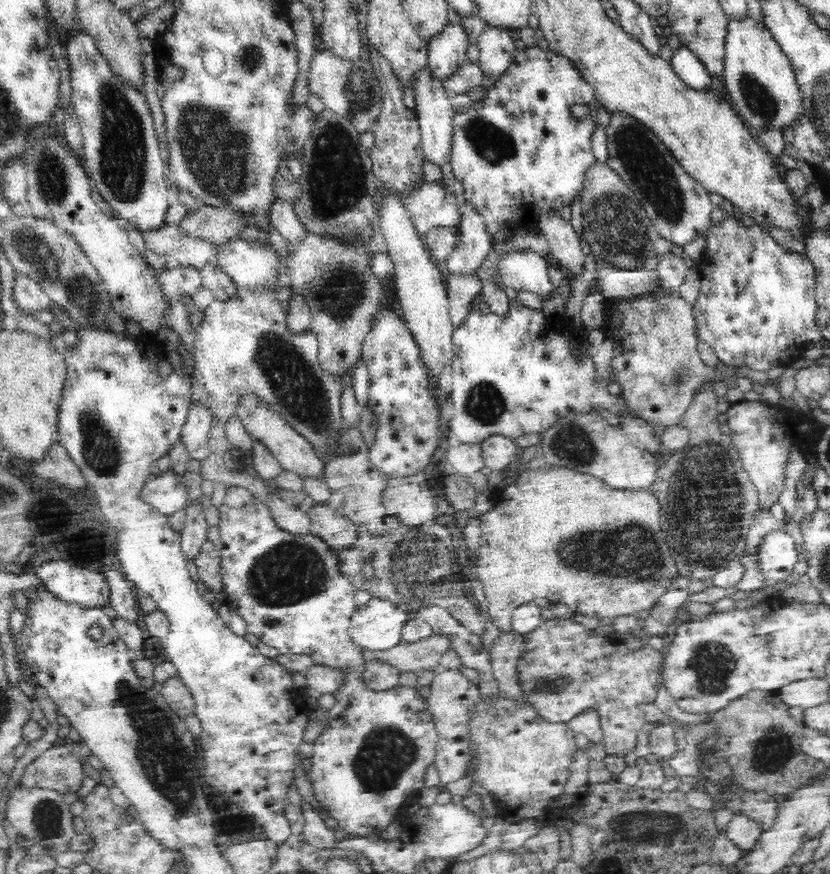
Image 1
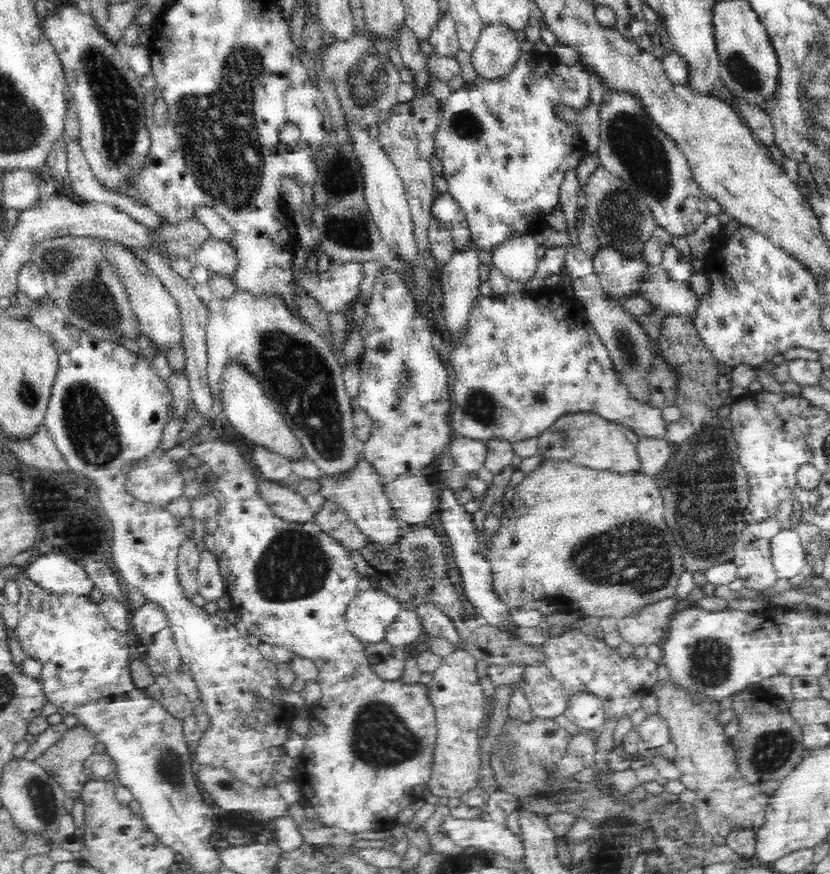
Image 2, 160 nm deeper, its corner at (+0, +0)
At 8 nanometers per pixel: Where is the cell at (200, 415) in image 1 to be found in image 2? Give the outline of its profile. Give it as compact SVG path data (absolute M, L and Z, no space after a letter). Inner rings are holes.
M213 439L202 441L199 444L189 442L186 446L191 450L192 456L200 459L200 462L206 463L212 467L215 479L210 482L210 491L218 501L217 528L214 530L213 537L216 541L216 553L219 559L221 574L227 589L225 593L232 600L232 609L238 612L240 619L244 623L248 633L259 638L261 643L274 645L276 648L283 648L295 652L297 656L309 658L313 663L316 663L320 677L317 683L322 689L322 697L318 704L320 710L315 710L315 714L310 717L309 731L304 740L303 751L297 758L297 771L292 776L294 782L301 788L302 796L307 800L307 804L313 806L318 815L320 822L326 827L337 827L347 831L348 833L360 833L364 831L386 831L391 830L396 822L396 817L400 810L404 810L411 802L422 800L428 793L427 783L431 778L433 770L434 748L436 746L436 717L435 708L432 706L428 697L427 686L423 684L407 684L401 679L395 682L384 682L373 674L367 654L365 653L365 645L357 638L352 636L347 630L347 619L345 614L350 607L350 604L355 600L358 594L358 582L356 570L352 565L350 554L340 543L332 540L326 532L322 532L313 521L304 522L304 524L291 524L281 518L278 518L270 507L260 498L257 489L257 480L252 470L252 467L247 462L244 462L242 454L238 447L232 442L226 440Z

